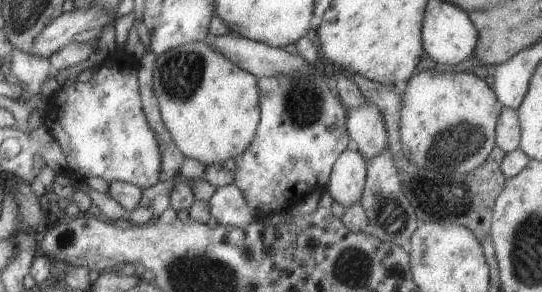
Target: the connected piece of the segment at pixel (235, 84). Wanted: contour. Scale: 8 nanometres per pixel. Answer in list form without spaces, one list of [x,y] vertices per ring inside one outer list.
[[[203,41],[190,42],[182,44],[181,46],[170,48],[161,54],[156,55],[154,62],[154,69],[152,72],[152,92],[158,101],[158,109],[160,109],[160,119],[170,139],[176,148],[182,153],[182,157],[190,158],[202,162],[206,167],[217,163],[222,164],[226,159],[238,157],[252,142],[256,128],[259,122],[259,109],[258,109],[258,88],[257,78],[252,74],[237,68],[231,61],[225,60],[218,52],[209,48]]]

